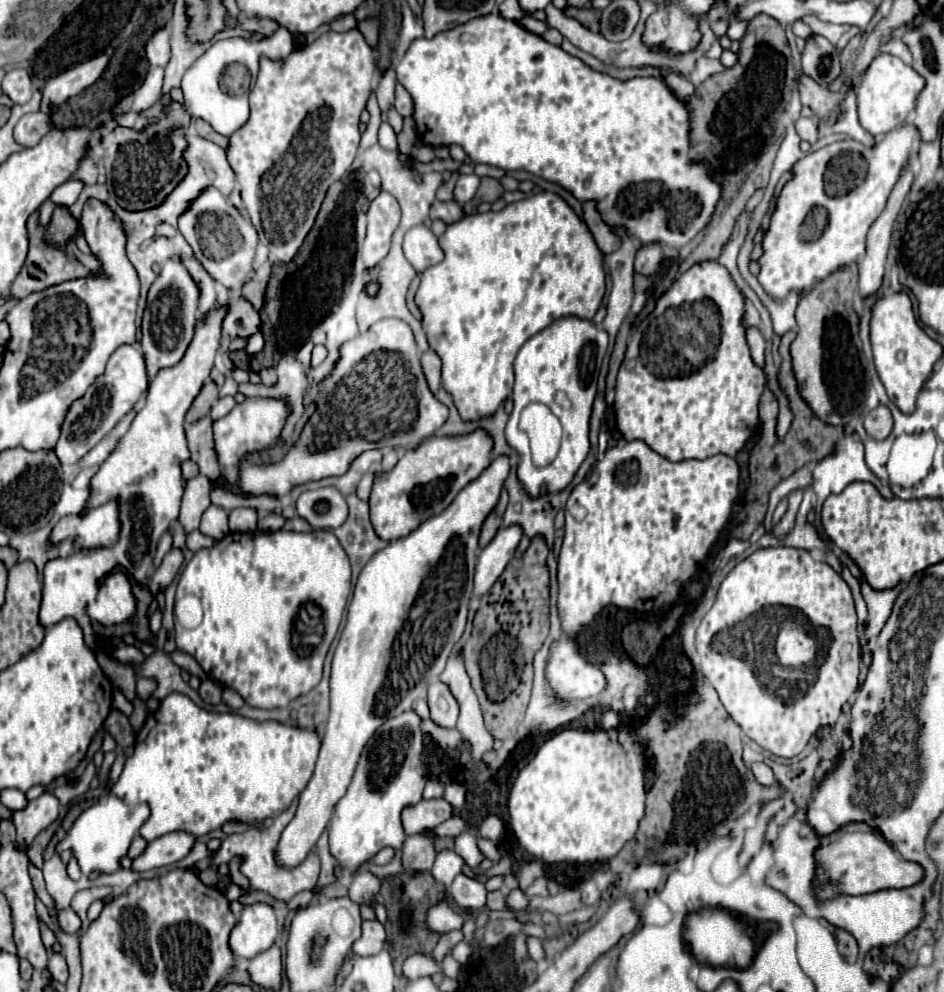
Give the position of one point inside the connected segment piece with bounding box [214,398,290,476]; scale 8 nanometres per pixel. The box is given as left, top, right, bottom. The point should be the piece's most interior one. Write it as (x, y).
(255, 424)

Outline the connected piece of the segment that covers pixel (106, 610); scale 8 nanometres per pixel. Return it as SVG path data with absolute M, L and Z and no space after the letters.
M120 570L106 574L98 586L94 604L98 608L98 622L102 626L130 622L136 612L136 596L132 592L130 578Z

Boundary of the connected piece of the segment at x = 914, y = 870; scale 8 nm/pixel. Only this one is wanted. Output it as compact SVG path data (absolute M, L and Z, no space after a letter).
M850 832L836 842L824 842L818 852L818 898L826 900L834 894L870 894L888 888L908 888L924 878L924 868L904 860L878 832Z

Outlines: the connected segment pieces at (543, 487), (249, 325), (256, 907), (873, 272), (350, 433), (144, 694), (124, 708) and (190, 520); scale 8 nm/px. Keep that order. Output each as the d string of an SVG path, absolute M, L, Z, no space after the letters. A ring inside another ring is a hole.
M572 316L556 320L552 326L538 332L520 348L520 356L516 356L514 360L514 370L516 370L516 382L512 392L514 410L506 424L506 440L510 448L520 456L516 476L530 498L540 498L544 492L546 494L562 492L576 476L580 464L586 460L590 452L590 440L588 440L590 414L596 398L598 374L600 374L606 348L608 348L608 334L602 328L598 328L588 320L580 322L580 318L572 318ZM558 392L564 392L564 396L568 398L570 402L568 408L556 402ZM530 402L544 402L546 406L550 406L550 410L560 418L560 424L564 428L562 446L556 460L542 470L532 466L528 436L518 430L520 412Z
M228 292L228 306L232 312L228 312L222 328L228 334L228 338L250 338L261 328L260 314L252 308L248 300L242 296L234 296Z
M252 904L242 910L242 918L232 930L230 948L238 958L252 958L268 950L278 936L276 912L270 904Z
M904 170L896 188L892 190L892 196L888 198L888 204L884 212L878 216L878 220L872 224L866 240L866 256L858 260L860 266L860 298L868 298L878 292L884 278L884 264L890 244L890 232L892 224L902 208L902 202L906 194L910 192L912 184L912 172Z
M384 318L370 326L368 332L356 336L348 344L340 346L340 358L332 366L330 374L320 380L312 390L312 400L316 404L314 414L304 424L300 438L292 444L288 454L274 464L248 464L240 466L238 482L226 482L232 494L250 496L274 496L282 498L292 488L308 484L312 480L322 480L328 476L342 476L350 470L350 464L366 450L380 448L416 448L426 438L430 438L446 420L448 408L432 394L426 376L420 366L420 350L416 346L412 328L398 318Z
M138 678L138 682L136 682L136 694L138 694L138 698L142 702L146 702L152 696L154 690L156 690L156 682L154 680L150 680L150 678Z
M114 688L112 706L116 710L120 710L120 712L124 712L126 716L130 716L130 714L132 714L132 704L130 704L128 700L122 700L122 692L120 692L118 688Z
M198 474L186 484L182 504L180 504L180 518L178 518L184 528L184 534L190 534L192 530L198 528L204 510L210 506L208 486L210 486L210 480L202 474Z

